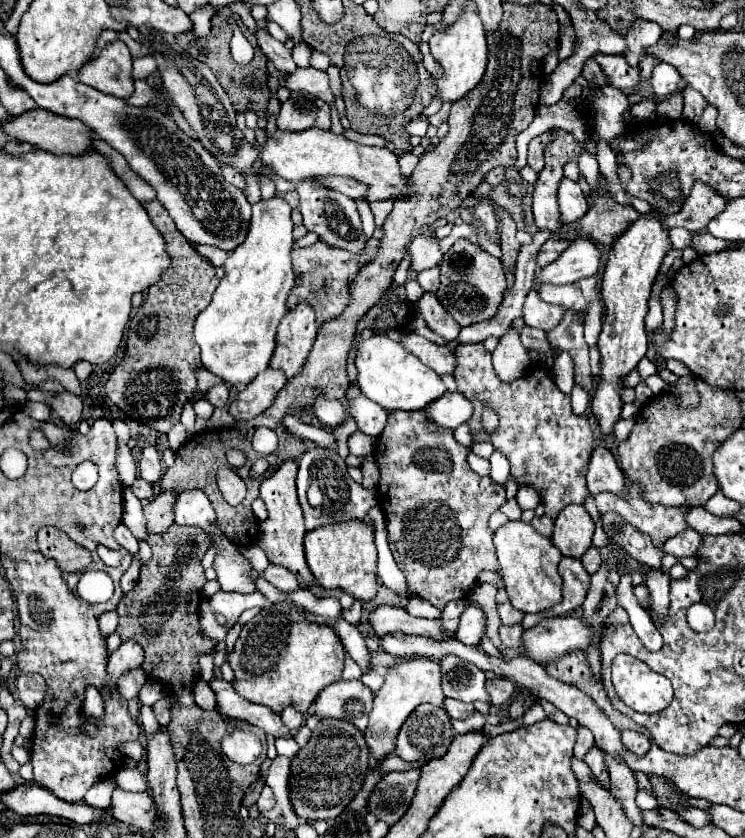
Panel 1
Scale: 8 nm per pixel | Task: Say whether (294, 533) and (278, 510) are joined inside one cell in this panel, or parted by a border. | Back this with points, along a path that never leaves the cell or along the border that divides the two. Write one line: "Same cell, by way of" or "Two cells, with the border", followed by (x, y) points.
Same cell, by way of (288, 535)

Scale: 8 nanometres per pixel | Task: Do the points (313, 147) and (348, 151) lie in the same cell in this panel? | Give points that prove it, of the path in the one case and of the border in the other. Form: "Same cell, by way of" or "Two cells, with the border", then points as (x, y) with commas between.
Same cell, by way of (330, 143)

